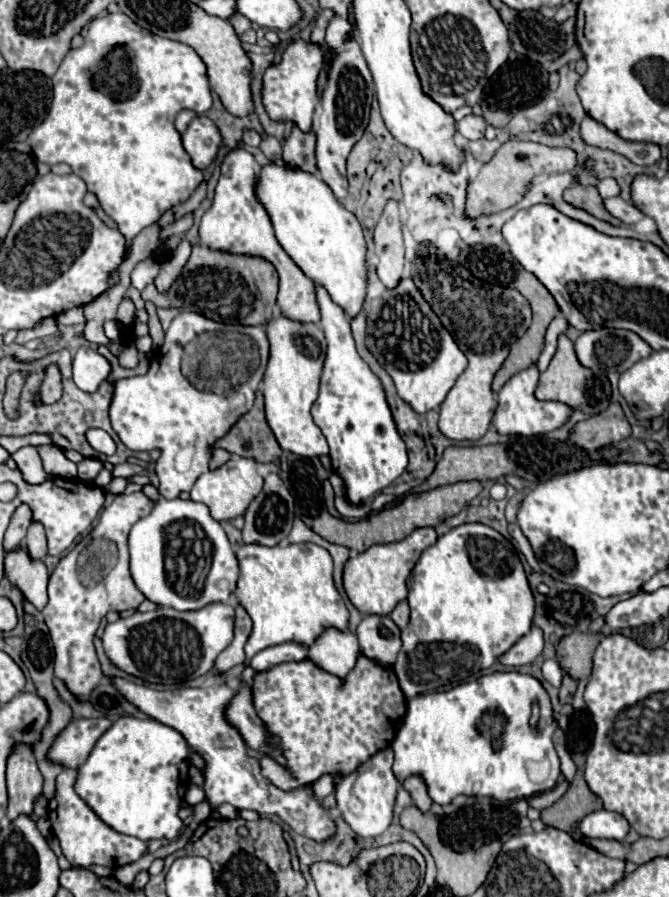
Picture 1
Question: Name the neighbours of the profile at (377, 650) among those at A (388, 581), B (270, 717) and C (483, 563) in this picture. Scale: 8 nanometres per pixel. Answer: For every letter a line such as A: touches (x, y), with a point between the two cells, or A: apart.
A: touches (376, 614)
B: touches (375, 662)
C: touches (400, 647)

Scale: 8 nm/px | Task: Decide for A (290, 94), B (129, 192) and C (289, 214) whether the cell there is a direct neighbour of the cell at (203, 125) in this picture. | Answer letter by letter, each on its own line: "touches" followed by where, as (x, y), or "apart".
A: apart
B: touches (189, 156)
C: apart

